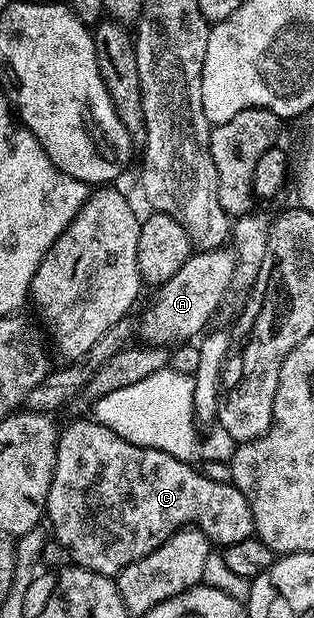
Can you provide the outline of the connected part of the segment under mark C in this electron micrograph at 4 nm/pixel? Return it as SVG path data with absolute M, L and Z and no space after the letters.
M95 418L76 420L73 424L66 425L65 428L63 425L62 431L59 433L56 441L56 461L54 462L54 472L52 474L52 481L50 482L50 490L48 491L46 520L52 523L52 532L56 535L57 542L68 551L68 556L72 559L69 561L75 567L85 568L86 570L97 572L109 578L119 576L122 570L126 570L126 566L130 566L134 562L146 558L146 554L158 550L158 546L162 546L162 542L169 540L181 528L195 526L208 535L208 539L213 545L220 544L219 546L227 546L234 542L253 539L256 531L254 514L250 510L250 502L246 502L242 490L238 490L235 484L227 480L211 480L210 477L204 475L203 471L196 469L195 472L192 468L195 467L189 461L174 458L162 450L143 448L142 446L134 446L130 442L126 442L118 434L114 434L112 430L98 423Z

